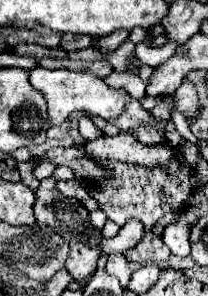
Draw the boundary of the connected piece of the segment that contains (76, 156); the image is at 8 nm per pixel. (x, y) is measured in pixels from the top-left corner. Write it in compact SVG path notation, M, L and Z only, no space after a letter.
M54 147L50 151L44 153L44 157L56 165L66 165L74 171L76 179L102 179L104 169L100 165L96 165L82 147Z

